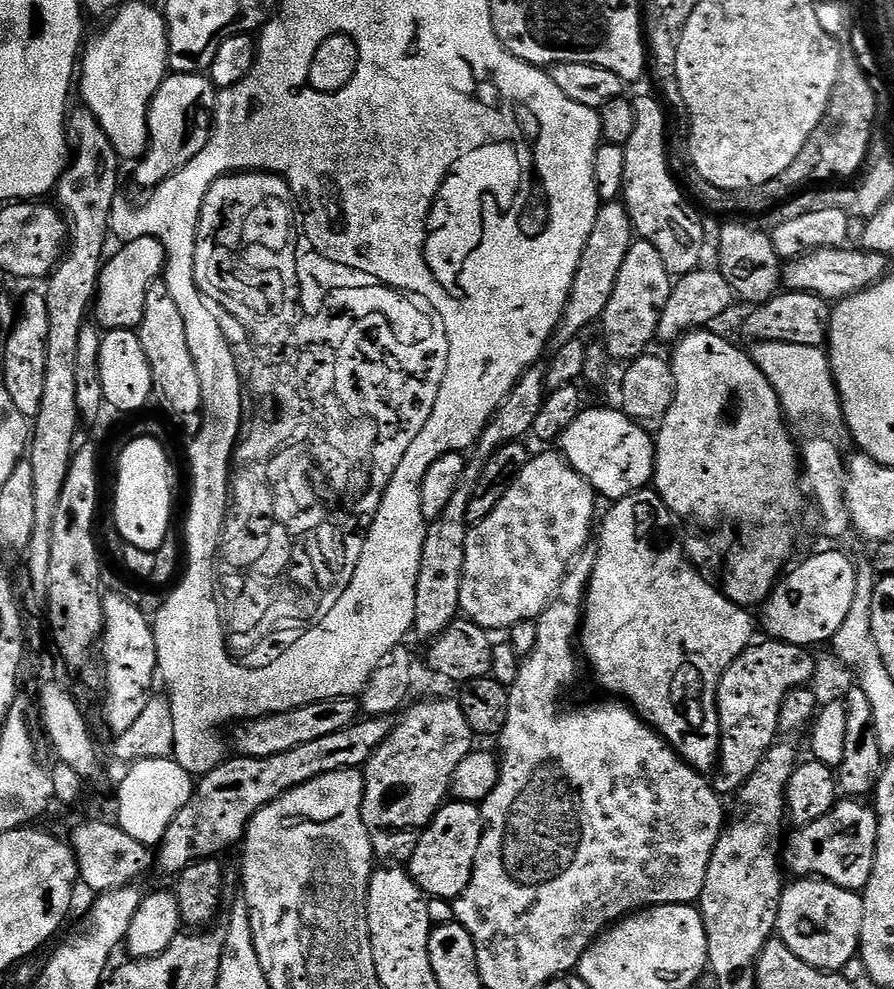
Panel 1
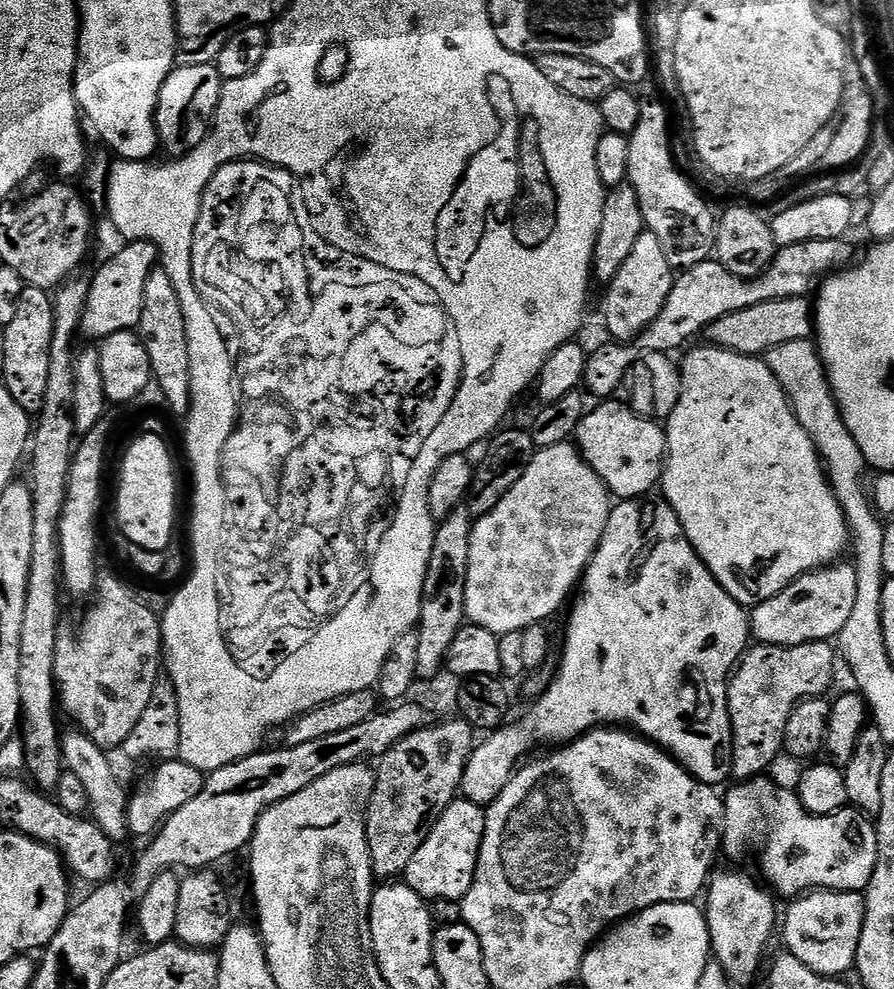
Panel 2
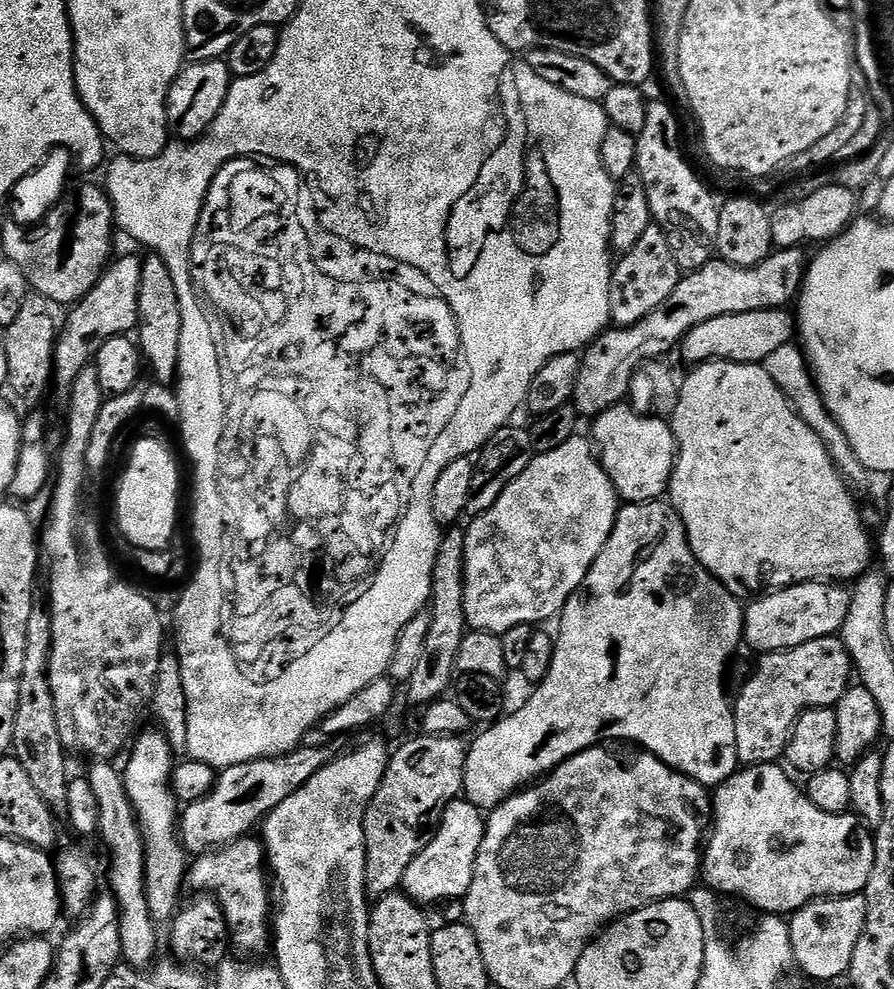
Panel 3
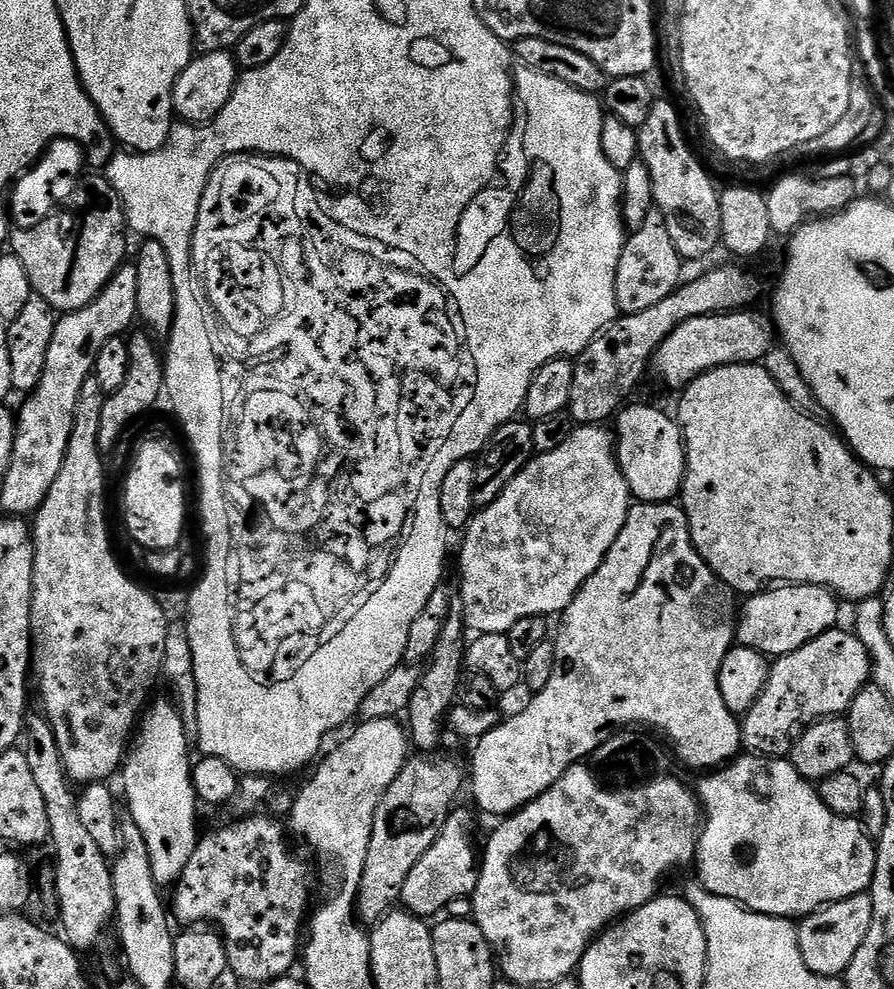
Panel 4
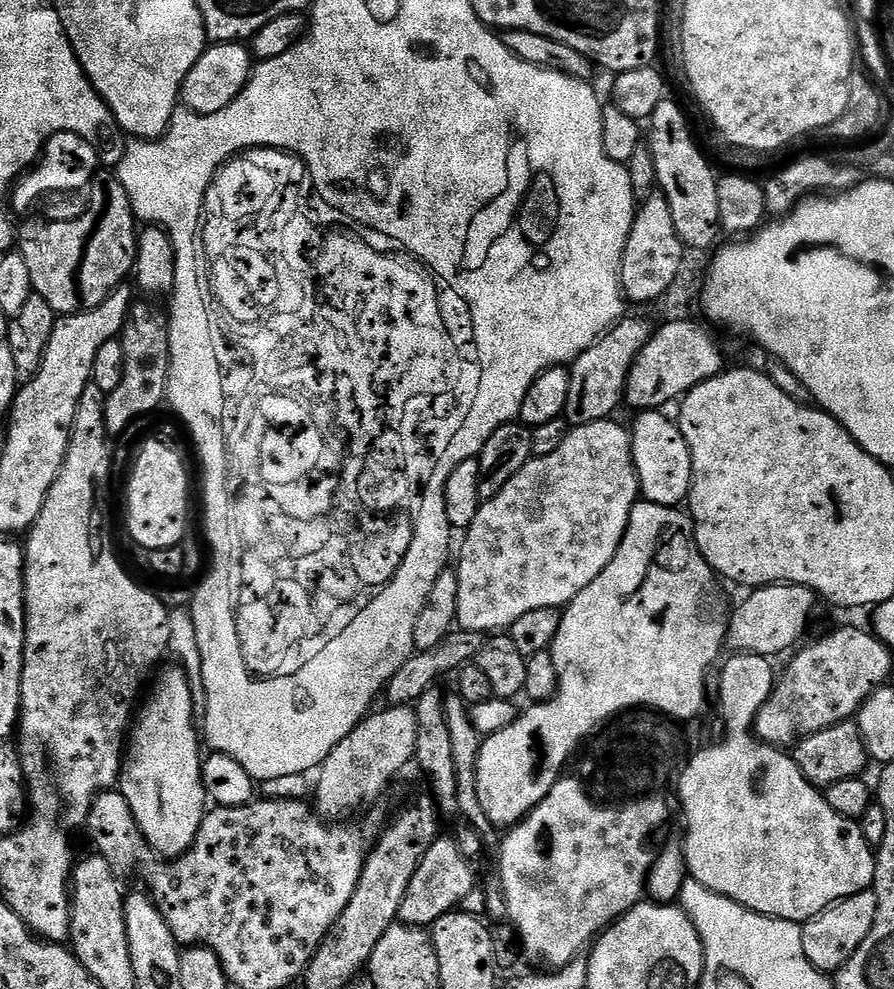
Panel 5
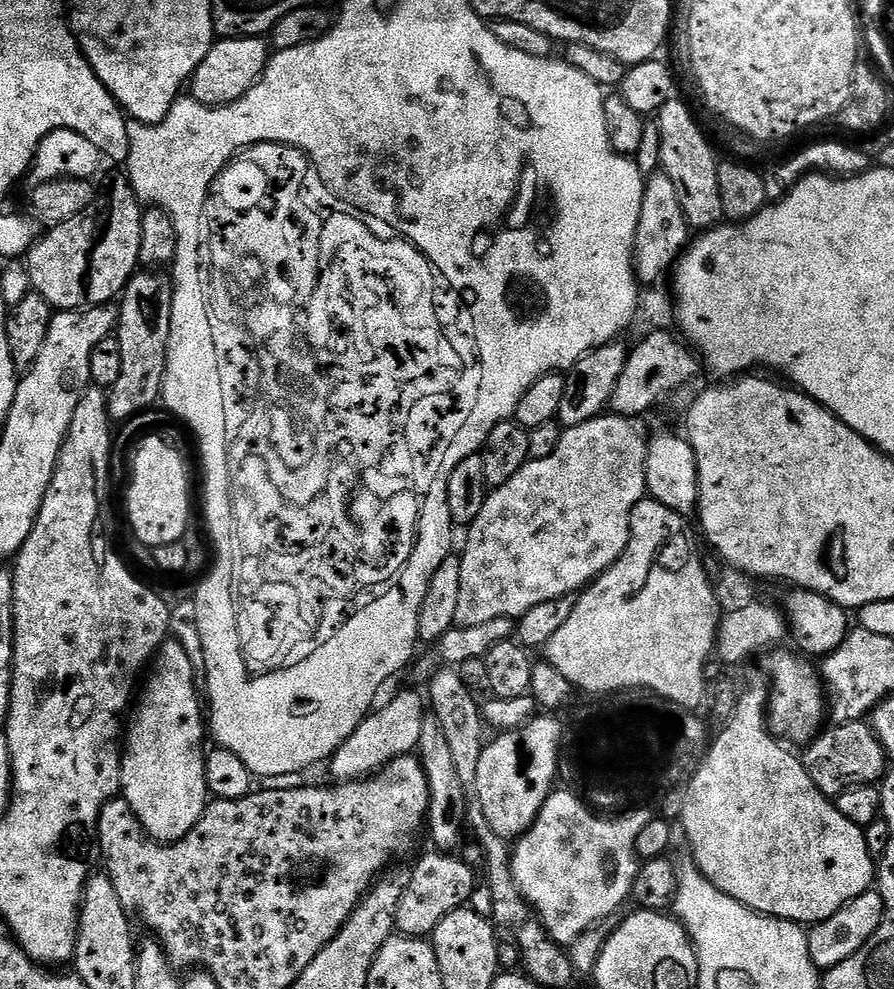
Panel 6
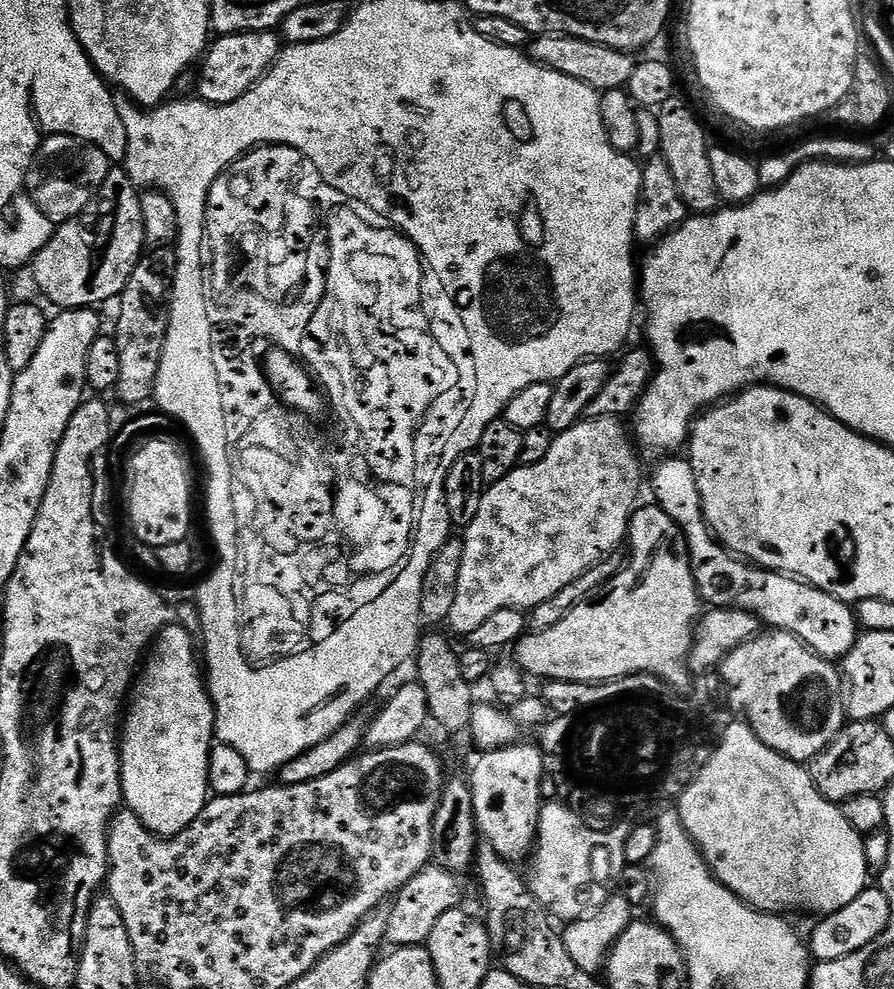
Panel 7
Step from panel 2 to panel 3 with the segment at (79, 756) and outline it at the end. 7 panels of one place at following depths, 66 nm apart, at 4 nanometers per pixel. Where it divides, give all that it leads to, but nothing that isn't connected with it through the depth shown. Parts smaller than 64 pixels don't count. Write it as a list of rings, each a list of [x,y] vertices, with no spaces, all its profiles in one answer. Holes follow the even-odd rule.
[[[104,758],[91,761],[86,779],[94,789],[98,805],[98,836],[104,839],[106,847],[112,851],[112,869],[108,880],[112,883],[110,894],[116,899],[120,911],[120,937],[122,938],[122,960],[125,964],[141,970],[147,969],[157,959],[156,947],[162,940],[156,937],[154,910],[146,894],[146,858],[144,857],[144,833],[130,802],[130,794],[124,785],[124,777],[119,767]],[[156,956],[156,957],[155,957]],[[153,959],[153,960],[152,960]],[[152,960],[152,961],[151,961]]]

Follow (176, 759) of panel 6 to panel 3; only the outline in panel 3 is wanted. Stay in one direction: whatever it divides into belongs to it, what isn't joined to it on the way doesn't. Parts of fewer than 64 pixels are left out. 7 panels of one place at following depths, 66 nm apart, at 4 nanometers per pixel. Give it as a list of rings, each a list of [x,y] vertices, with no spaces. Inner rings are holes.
[[[141,731],[135,737],[136,749],[127,753],[128,765],[123,765],[122,775],[126,790],[130,794],[130,802],[136,811],[136,819],[140,822],[140,831],[144,833],[148,901],[153,910],[176,910],[182,904],[180,891],[185,891],[190,867],[189,853],[184,851],[184,844],[180,841],[176,796],[184,800],[183,802],[201,800],[216,784],[218,772],[217,769],[191,758],[185,759],[185,764],[178,765],[172,772],[174,753],[171,742],[163,731],[155,731]],[[172,788],[176,791],[176,796],[172,793]]]

